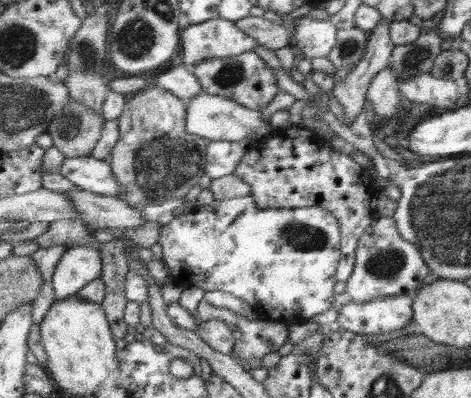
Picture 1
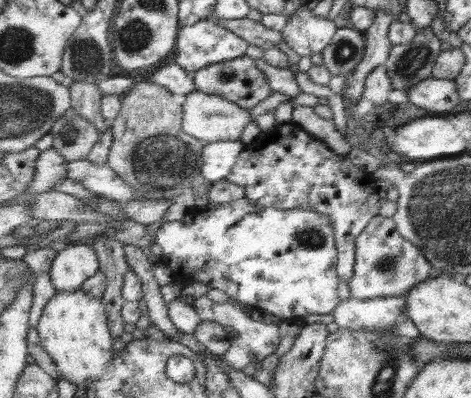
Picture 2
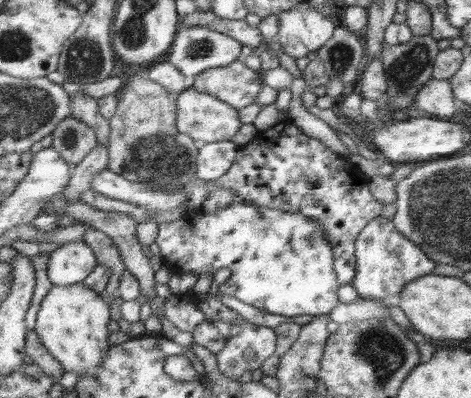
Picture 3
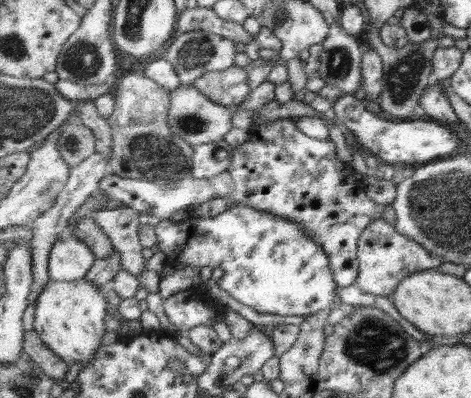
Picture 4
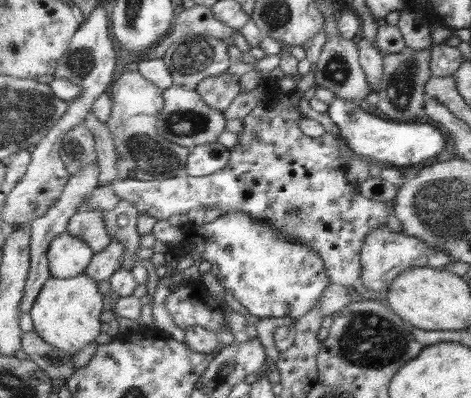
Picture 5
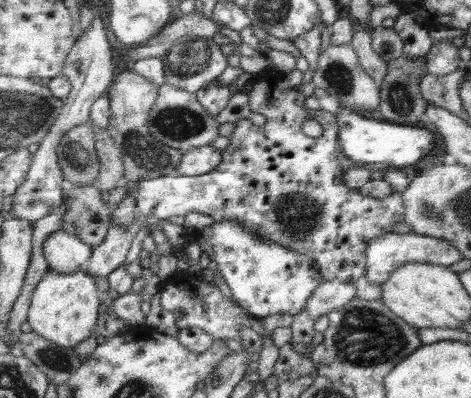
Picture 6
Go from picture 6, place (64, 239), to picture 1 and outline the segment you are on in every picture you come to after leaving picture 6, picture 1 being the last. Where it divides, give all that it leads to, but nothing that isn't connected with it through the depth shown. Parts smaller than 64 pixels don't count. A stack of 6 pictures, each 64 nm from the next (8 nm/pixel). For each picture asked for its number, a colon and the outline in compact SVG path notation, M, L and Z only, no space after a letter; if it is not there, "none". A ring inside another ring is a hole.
1: M73 246L59 262L53 288L57 302L79 296L89 284L101 280L105 274L105 258L101 250L87 246Z
2: M71 246L59 252L53 264L53 284L63 292L77 292L101 272L101 258L93 246Z
3: M71 242L53 252L49 278L55 286L83 284L99 266L97 252L87 242Z
4: M77 236L61 238L49 260L51 282L79 282L89 276L97 264L97 254Z
5: M61 234L49 250L49 262L53 278L69 280L77 276L85 276L89 264L93 264L95 250L81 238L73 234Z

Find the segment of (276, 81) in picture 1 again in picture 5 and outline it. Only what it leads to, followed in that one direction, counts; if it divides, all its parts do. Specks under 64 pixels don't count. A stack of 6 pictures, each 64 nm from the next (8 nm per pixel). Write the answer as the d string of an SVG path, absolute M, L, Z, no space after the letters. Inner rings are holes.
M231 72L205 78L197 90L203 94L207 104L219 110L227 110L239 96L245 94L241 88L241 76L235 76Z

